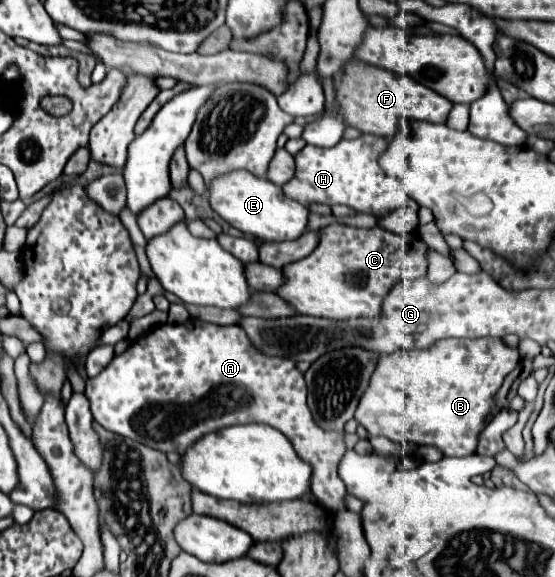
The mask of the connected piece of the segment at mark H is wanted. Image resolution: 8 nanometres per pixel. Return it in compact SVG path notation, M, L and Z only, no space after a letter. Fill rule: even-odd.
M360 135L358 139L350 141L342 139L340 143L328 149L306 145L298 155L294 155L296 173L292 181L288 181L282 187L282 191L290 199L300 201L304 207L310 207L312 203L322 203L330 207L348 205L358 213L370 213L374 217L382 217L402 207L408 201L408 195L402 189L400 181L388 177L378 165L378 157L386 149L386 145L388 139L378 135Z

